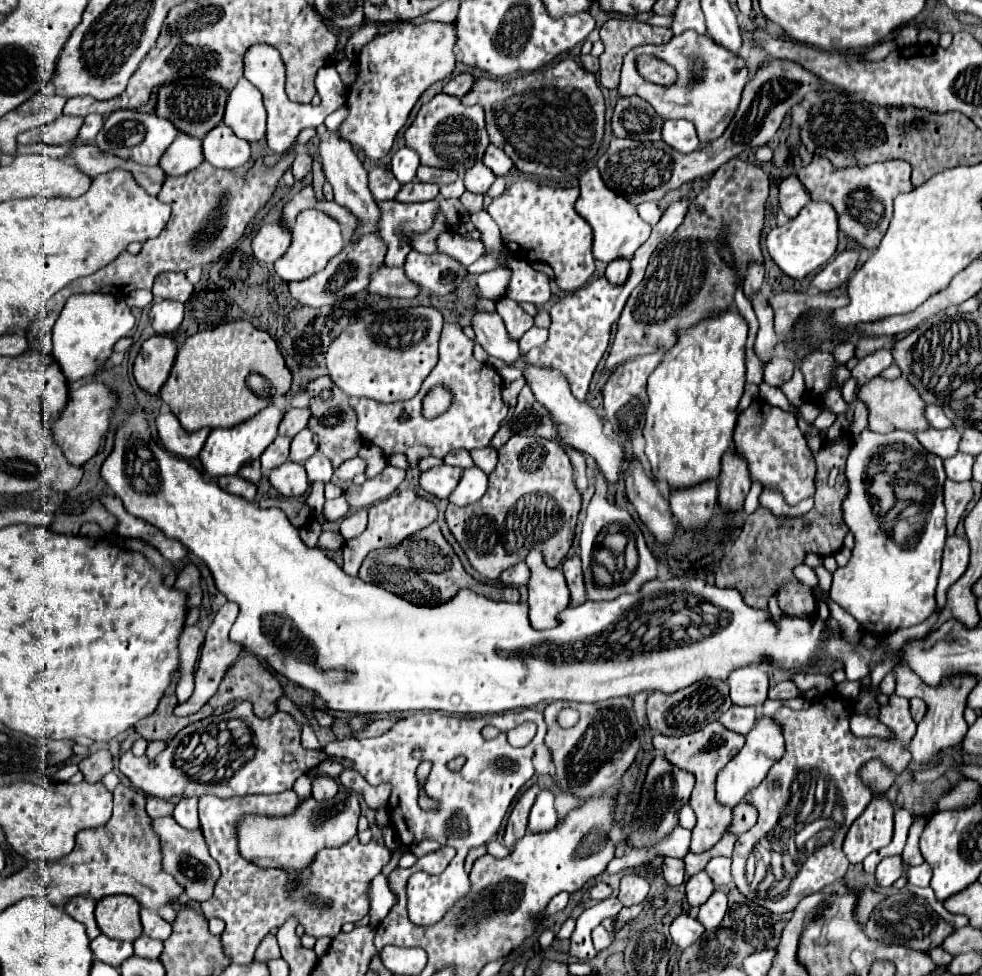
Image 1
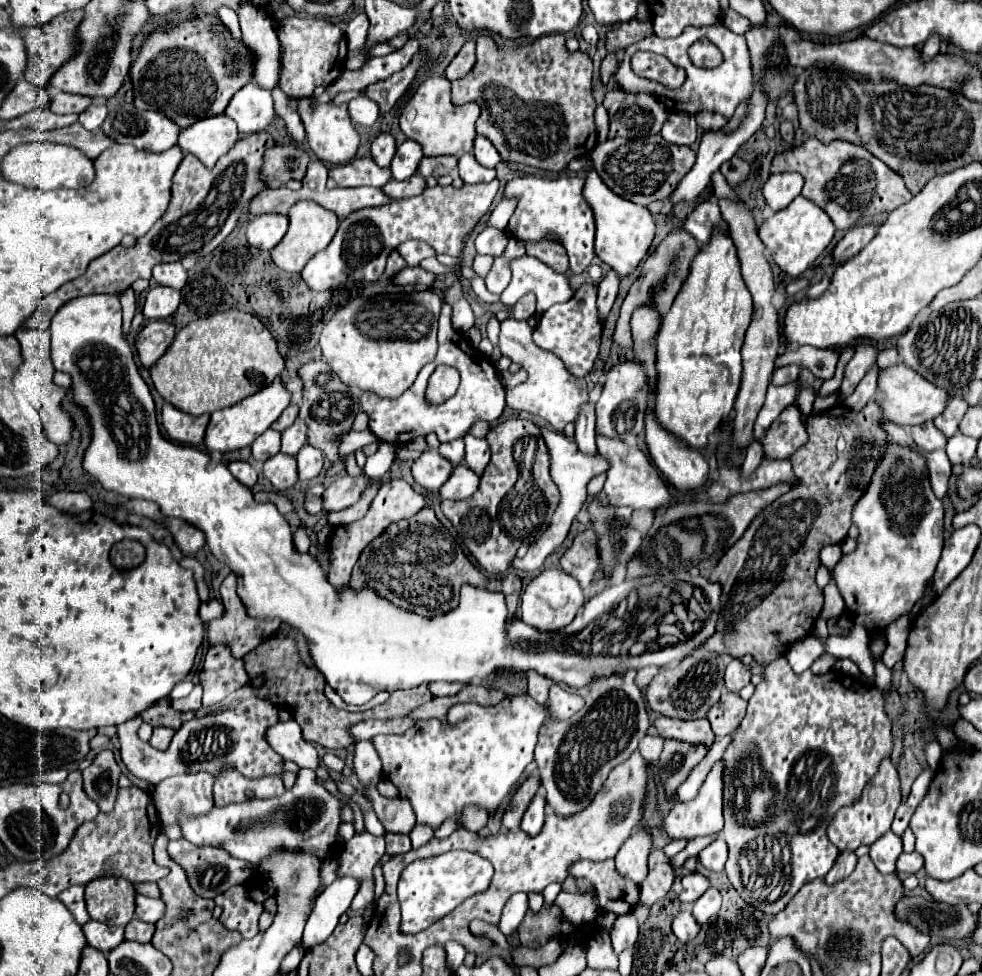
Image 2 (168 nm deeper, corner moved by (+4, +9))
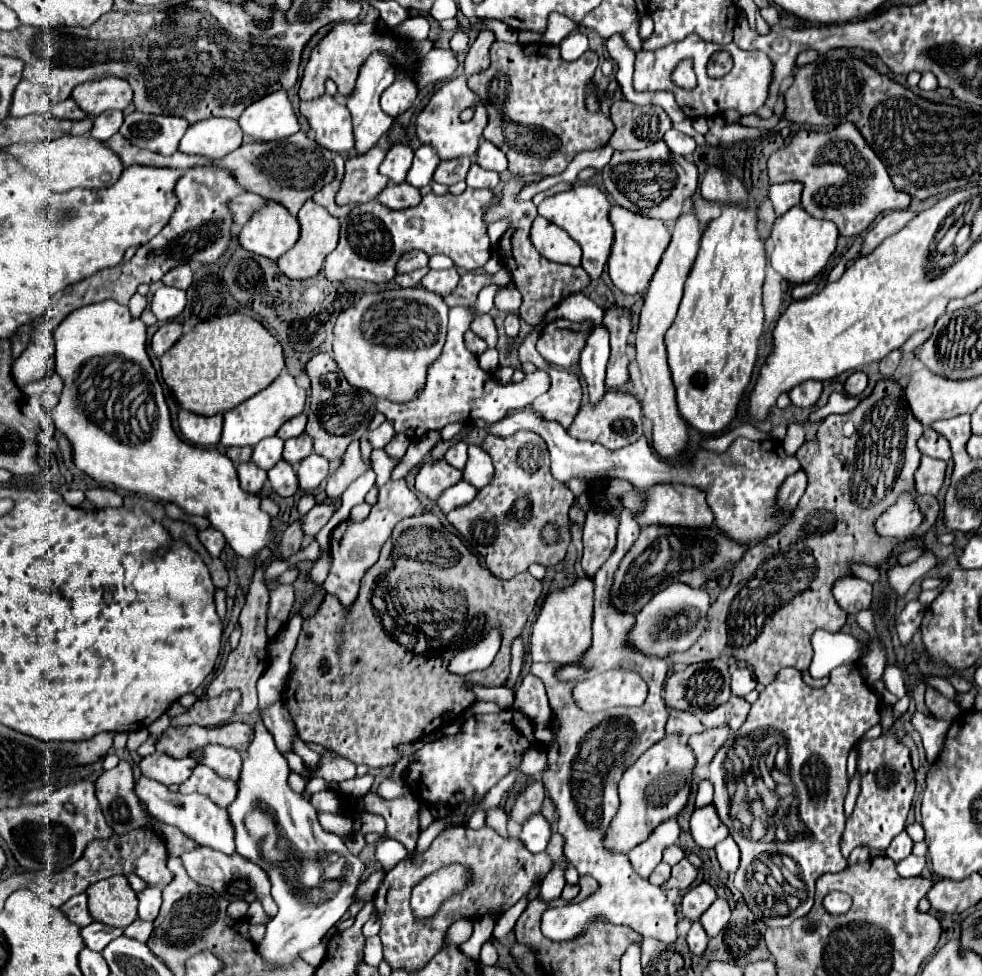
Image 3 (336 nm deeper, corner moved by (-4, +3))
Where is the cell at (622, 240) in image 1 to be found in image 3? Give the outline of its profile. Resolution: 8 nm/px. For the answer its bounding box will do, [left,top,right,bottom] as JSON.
[608,205,670,295]

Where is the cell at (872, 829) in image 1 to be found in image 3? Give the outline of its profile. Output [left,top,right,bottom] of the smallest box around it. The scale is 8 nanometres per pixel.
[842,733,916,858]

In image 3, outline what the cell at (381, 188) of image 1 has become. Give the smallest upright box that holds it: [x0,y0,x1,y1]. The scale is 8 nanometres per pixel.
[336,147,388,205]

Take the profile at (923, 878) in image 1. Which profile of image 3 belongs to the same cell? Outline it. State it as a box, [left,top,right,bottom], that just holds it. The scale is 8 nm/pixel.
[896,855,926,877]

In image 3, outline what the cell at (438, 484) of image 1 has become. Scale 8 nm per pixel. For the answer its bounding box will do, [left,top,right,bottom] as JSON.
[416,461,462,499]

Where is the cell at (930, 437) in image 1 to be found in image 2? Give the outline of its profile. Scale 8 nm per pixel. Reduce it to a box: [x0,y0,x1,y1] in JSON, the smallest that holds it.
[912,421,948,453]

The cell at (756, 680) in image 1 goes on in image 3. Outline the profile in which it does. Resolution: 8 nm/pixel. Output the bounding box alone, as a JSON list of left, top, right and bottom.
[730,667,756,697]

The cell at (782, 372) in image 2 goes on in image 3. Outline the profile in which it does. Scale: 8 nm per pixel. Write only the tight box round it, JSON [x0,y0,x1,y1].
[790,381,822,407]

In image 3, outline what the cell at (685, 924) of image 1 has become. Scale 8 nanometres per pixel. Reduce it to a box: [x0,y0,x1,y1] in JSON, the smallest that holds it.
[686,921,710,955]

